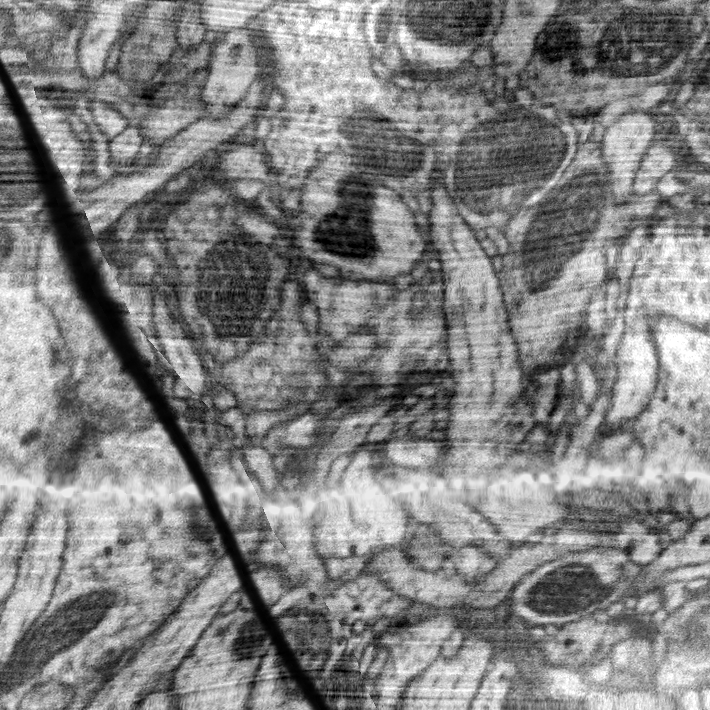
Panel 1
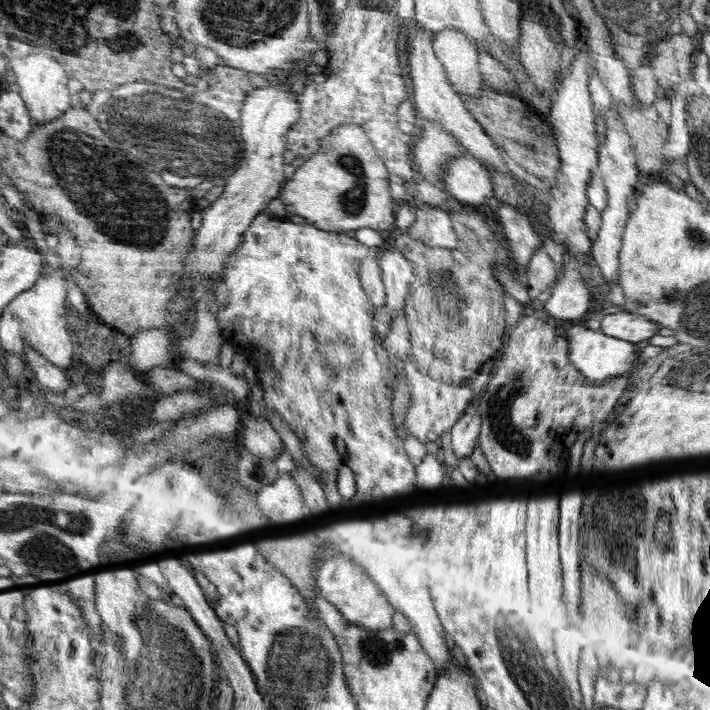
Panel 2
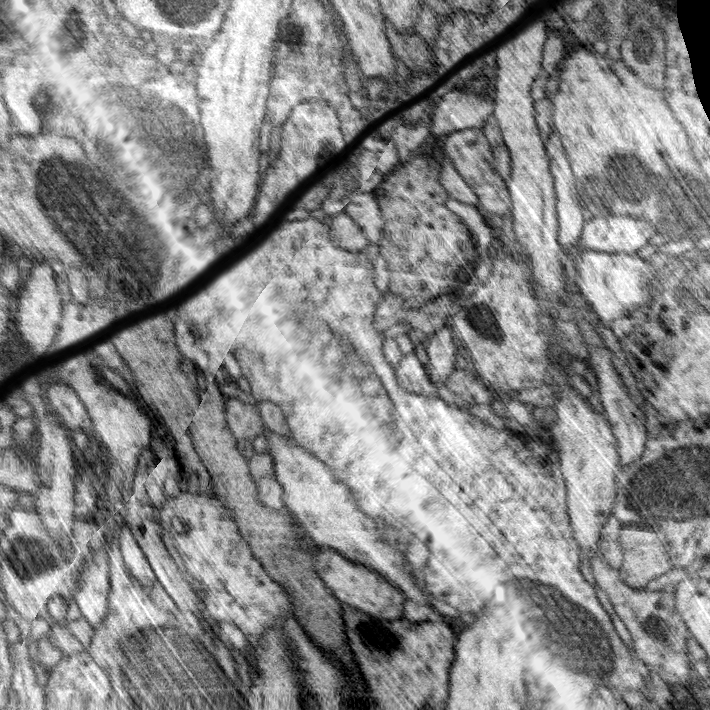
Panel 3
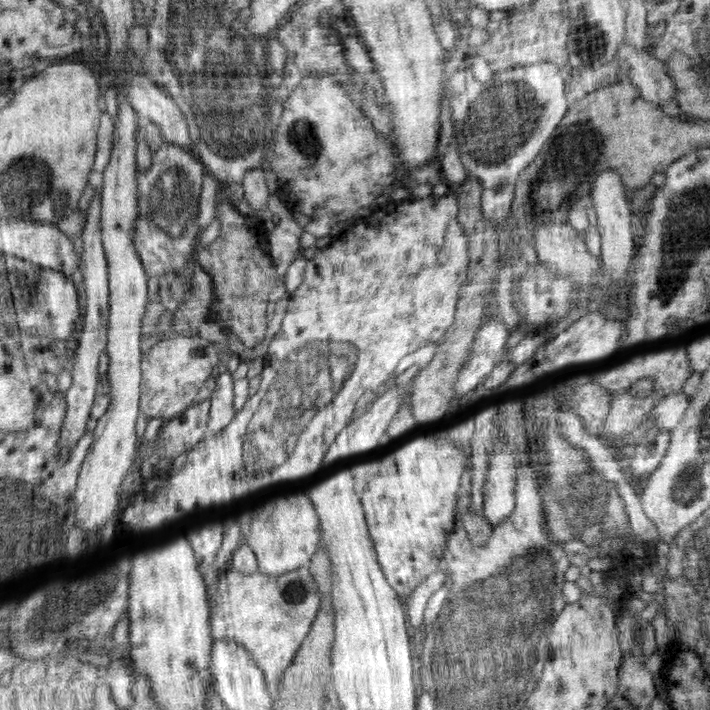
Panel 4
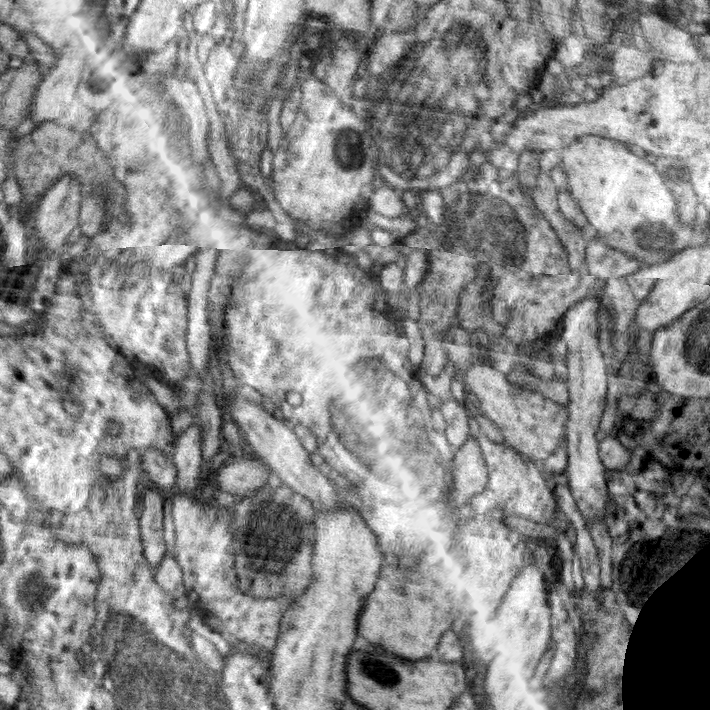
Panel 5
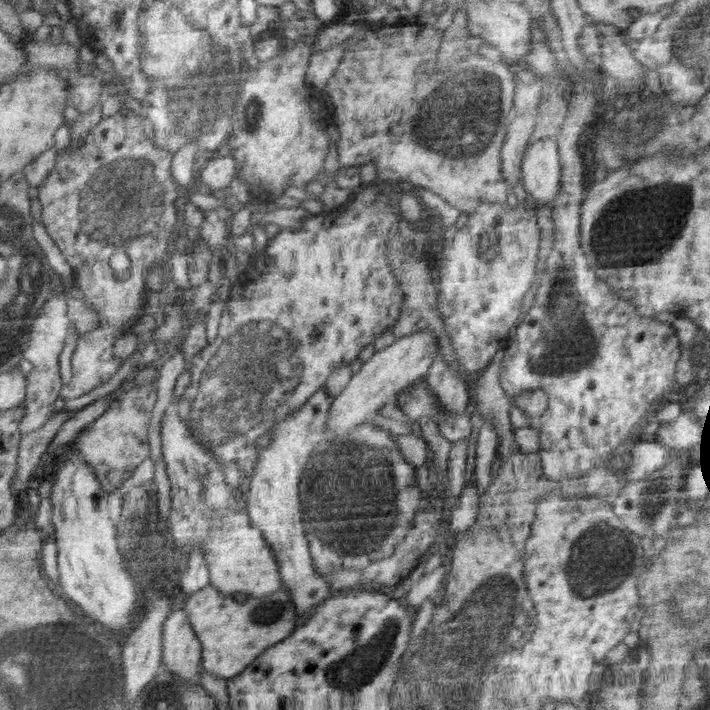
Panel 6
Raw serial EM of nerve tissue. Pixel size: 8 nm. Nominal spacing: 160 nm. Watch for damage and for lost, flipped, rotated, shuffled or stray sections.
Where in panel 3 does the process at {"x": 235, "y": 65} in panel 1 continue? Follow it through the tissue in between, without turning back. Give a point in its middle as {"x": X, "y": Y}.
{"x": 402, "y": 7}

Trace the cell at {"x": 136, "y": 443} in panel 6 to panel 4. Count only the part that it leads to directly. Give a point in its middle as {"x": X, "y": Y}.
{"x": 183, "y": 430}

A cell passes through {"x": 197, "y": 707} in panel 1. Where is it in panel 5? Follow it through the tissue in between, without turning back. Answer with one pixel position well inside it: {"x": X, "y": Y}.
{"x": 413, "y": 697}

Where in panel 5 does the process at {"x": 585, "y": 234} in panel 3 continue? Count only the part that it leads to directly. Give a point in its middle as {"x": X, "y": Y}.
{"x": 690, "y": 269}

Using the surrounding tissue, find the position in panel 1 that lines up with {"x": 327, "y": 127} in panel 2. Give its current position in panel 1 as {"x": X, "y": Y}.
{"x": 369, "y": 138}

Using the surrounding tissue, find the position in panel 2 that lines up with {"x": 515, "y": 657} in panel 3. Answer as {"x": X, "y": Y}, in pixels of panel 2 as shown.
{"x": 482, "y": 686}

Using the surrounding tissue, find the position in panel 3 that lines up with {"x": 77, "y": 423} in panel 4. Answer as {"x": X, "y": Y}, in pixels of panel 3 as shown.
{"x": 617, "y": 399}

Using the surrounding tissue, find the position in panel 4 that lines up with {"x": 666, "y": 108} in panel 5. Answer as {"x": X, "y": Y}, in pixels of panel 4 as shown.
{"x": 11, "y": 25}

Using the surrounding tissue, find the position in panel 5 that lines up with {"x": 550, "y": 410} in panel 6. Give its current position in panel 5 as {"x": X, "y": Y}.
{"x": 93, "y": 437}

